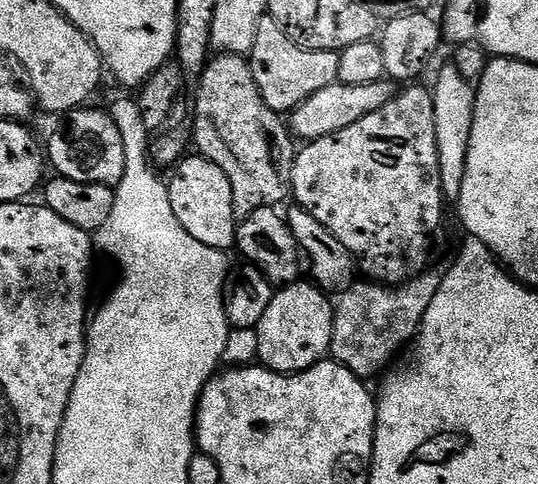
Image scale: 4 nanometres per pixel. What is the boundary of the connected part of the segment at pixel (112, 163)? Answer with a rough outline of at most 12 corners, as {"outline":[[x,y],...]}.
{"outline":[[72,109],[46,140],[56,176],[115,186],[126,167],[111,111]]}

